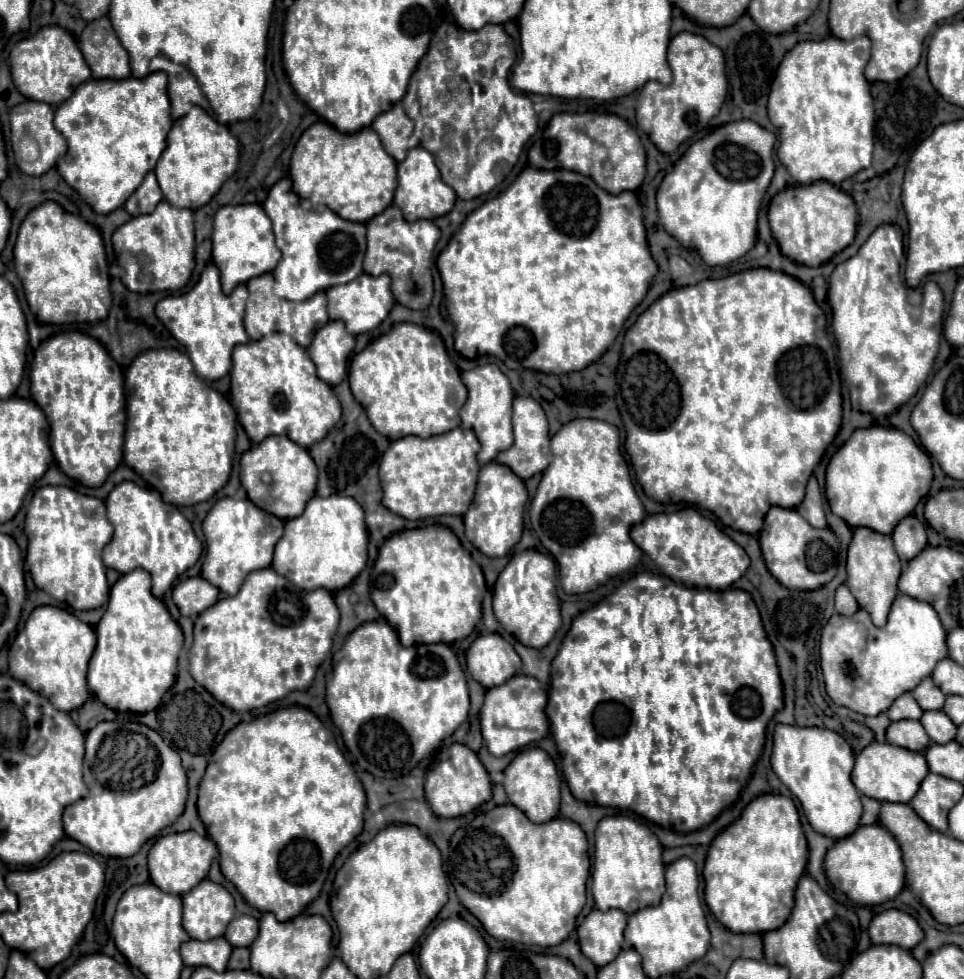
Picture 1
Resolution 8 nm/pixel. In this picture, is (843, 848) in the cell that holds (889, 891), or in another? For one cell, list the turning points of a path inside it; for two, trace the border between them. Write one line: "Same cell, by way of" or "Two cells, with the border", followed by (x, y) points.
Same cell, by way of (880, 864)

